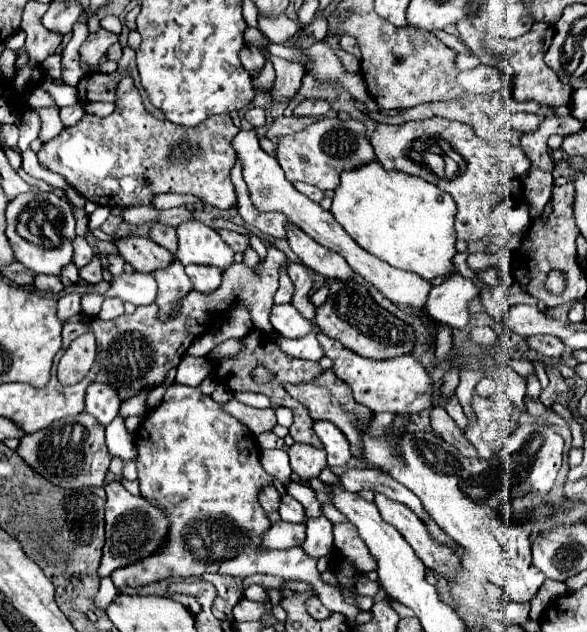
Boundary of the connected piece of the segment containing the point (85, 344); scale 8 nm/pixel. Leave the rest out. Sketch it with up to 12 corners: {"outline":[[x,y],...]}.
{"outline":[[76,338],[58,364],[64,386],[82,380],[96,358],[96,338]]}

